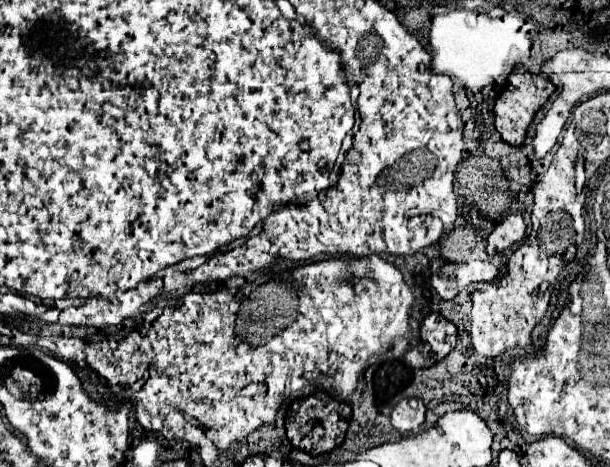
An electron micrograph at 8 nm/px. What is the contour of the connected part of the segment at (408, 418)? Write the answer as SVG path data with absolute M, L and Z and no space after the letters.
M402 399L392 411L392 427L402 433L416 431L426 419L426 407L420 399Z

